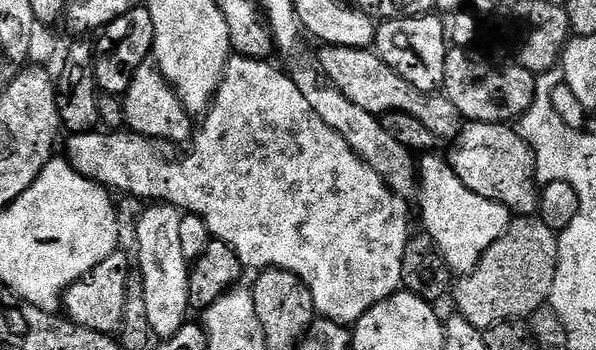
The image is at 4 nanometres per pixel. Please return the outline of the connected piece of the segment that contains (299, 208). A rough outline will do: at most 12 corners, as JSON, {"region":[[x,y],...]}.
{"region":[[232,54],[172,163],[65,158],[201,217],[354,325],[400,290],[406,205],[286,70]]}

